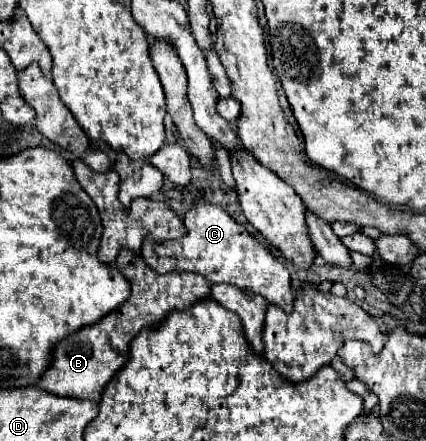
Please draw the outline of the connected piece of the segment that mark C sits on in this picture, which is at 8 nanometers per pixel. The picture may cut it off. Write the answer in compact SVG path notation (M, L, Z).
M199 203L185 213L183 221L187 227L185 237L173 241L155 241L153 237L147 237L143 241L141 255L155 273L169 271L199 273L211 285L231 283L241 289L251 289L263 295L269 303L279 305L287 313L293 309L293 291L287 267L229 213L225 213L215 203Z

